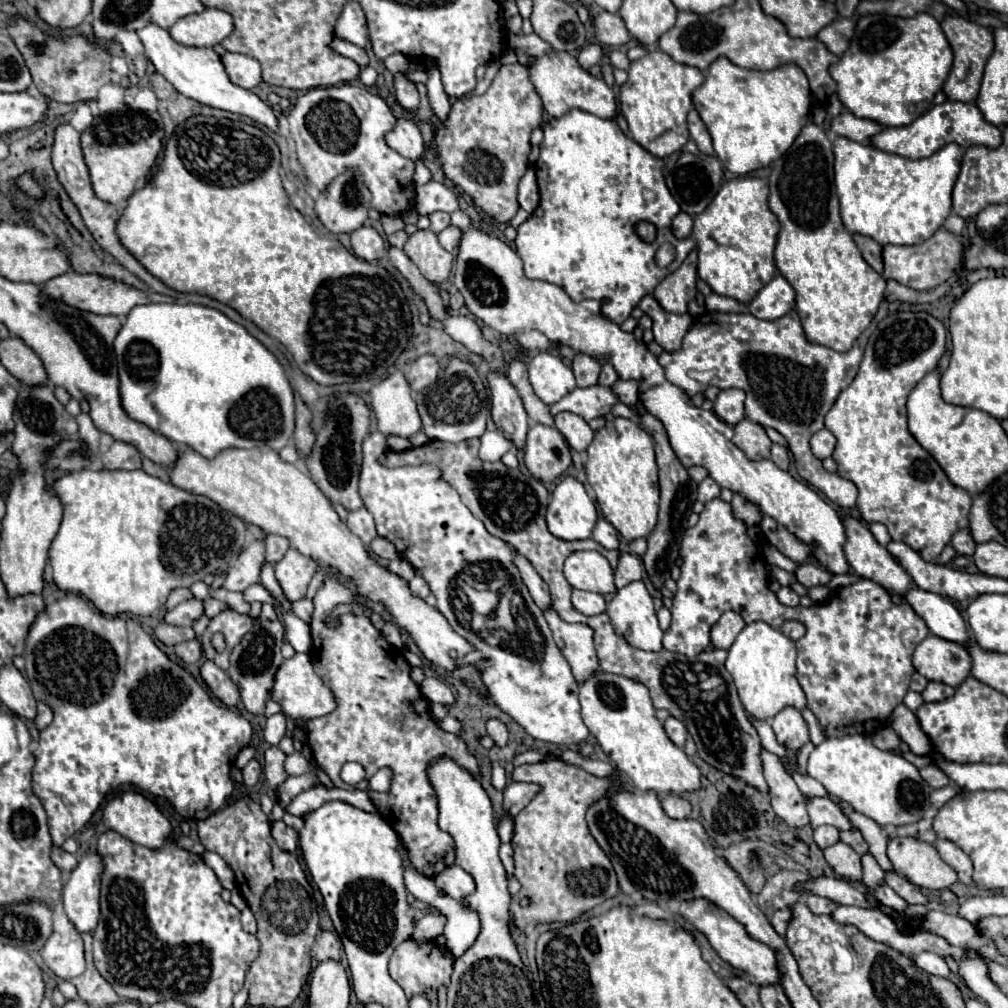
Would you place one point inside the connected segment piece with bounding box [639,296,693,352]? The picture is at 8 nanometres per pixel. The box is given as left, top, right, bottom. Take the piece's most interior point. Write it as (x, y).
(669, 329)

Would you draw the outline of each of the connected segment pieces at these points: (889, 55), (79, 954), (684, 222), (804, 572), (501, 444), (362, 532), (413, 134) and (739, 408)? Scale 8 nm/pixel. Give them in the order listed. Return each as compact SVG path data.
M921 12L913 18L895 18L895 16L861 16L855 28L855 36L849 44L849 50L839 58L839 62L831 64L829 72L837 82L837 96L847 110L855 116L877 120L881 126L907 126L925 114L933 96L941 90L953 62L951 46L939 26L939 22Z
M71 928L65 934L51 932L49 940L43 946L41 958L45 966L55 972L63 980L71 980L85 972L85 956L83 956L83 940L81 934Z
M679 212L675 216L675 220L673 220L673 234L675 234L675 238L679 238L679 240L689 238L691 232L693 232L693 218L689 214L685 214L685 212Z
M805 562L805 564L799 564L799 566L797 566L797 570L795 570L795 578L797 578L805 588L813 588L813 586L827 584L829 578L831 578L831 574L829 574L823 566Z
M493 430L493 432L485 432L481 436L481 448L479 448L479 456L483 460L495 462L501 460L503 454L507 454L509 450L513 450L513 444L509 444L509 440L505 440L505 436L501 436L501 432Z
M359 508L359 510L353 510L347 514L347 526L353 534L357 534L367 546L369 542L377 536L377 530L375 530L375 522L373 522L373 516L367 508Z
M397 118L393 128L385 134L385 142L389 144L389 148L397 150L399 154L403 154L405 158L411 158L411 160L421 158L423 150L425 150L421 130L409 118Z
M729 388L729 390L721 390L717 400L713 402L713 412L727 422L729 426L739 424L741 420L745 420L745 392L737 390L737 388Z

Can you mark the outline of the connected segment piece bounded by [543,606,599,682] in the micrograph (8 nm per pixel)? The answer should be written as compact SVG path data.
M549 606L543 610L545 620L553 632L553 640L567 658L577 682L587 680L599 668L593 648L593 628L589 624L569 624Z

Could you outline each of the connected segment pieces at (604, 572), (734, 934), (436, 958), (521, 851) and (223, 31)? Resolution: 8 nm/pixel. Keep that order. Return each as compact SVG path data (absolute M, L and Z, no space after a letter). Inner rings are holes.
M573 552L567 556L563 572L573 588L597 594L615 592L613 568L599 552Z
M701 898L701 900L685 900L681 902L681 908L679 908L681 916L687 918L691 924L695 924L697 930L701 930L711 946L715 948L715 952L725 960L729 962L733 968L739 968L747 974L751 974L755 978L755 984L757 986L779 986L781 984L781 970L777 968L777 952L773 952L773 948L769 948L767 944L761 944L759 940L753 940L745 928L733 920L733 916L729 916L725 910L717 908L713 902Z
M405 940L389 960L389 974L405 990L407 998L419 992L427 992L427 996L433 1000L437 996L437 988L449 982L451 970L453 970L453 958L447 952L441 952L441 948L433 942L419 944L415 940Z
M561 760L525 764L519 770L519 776L515 768L513 780L517 778L521 782L539 782L541 792L513 818L515 834L511 844L515 850L515 878L521 882L521 890L511 902L513 924L517 928L525 928L531 922L571 922L619 892L613 866L585 822L587 808L609 794L617 782L609 778L595 778ZM519 898L529 898L531 904L519 910Z
M205 8L201 14L189 14L177 20L169 34L183 46L215 46L233 30L233 18L217 8Z

